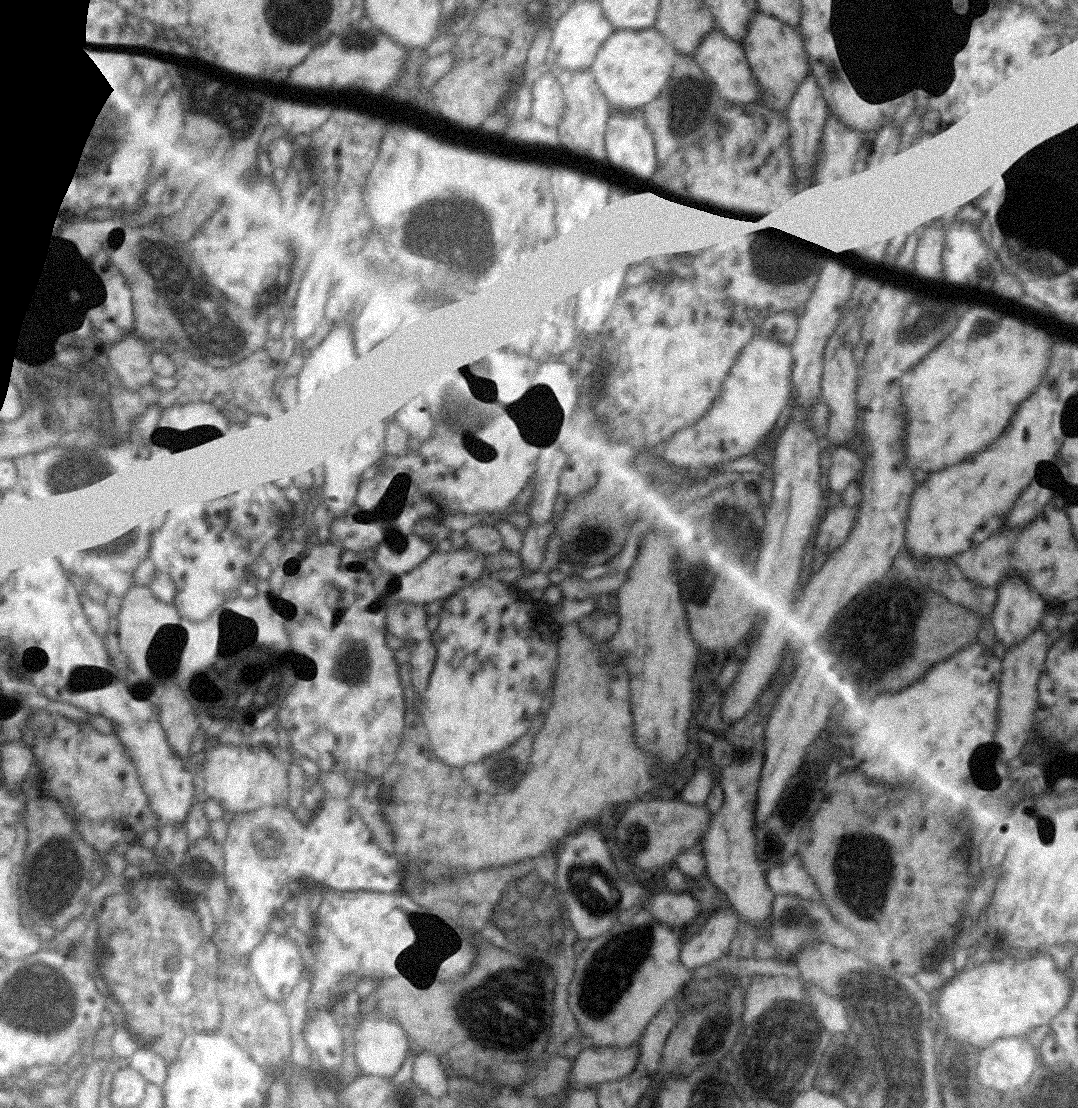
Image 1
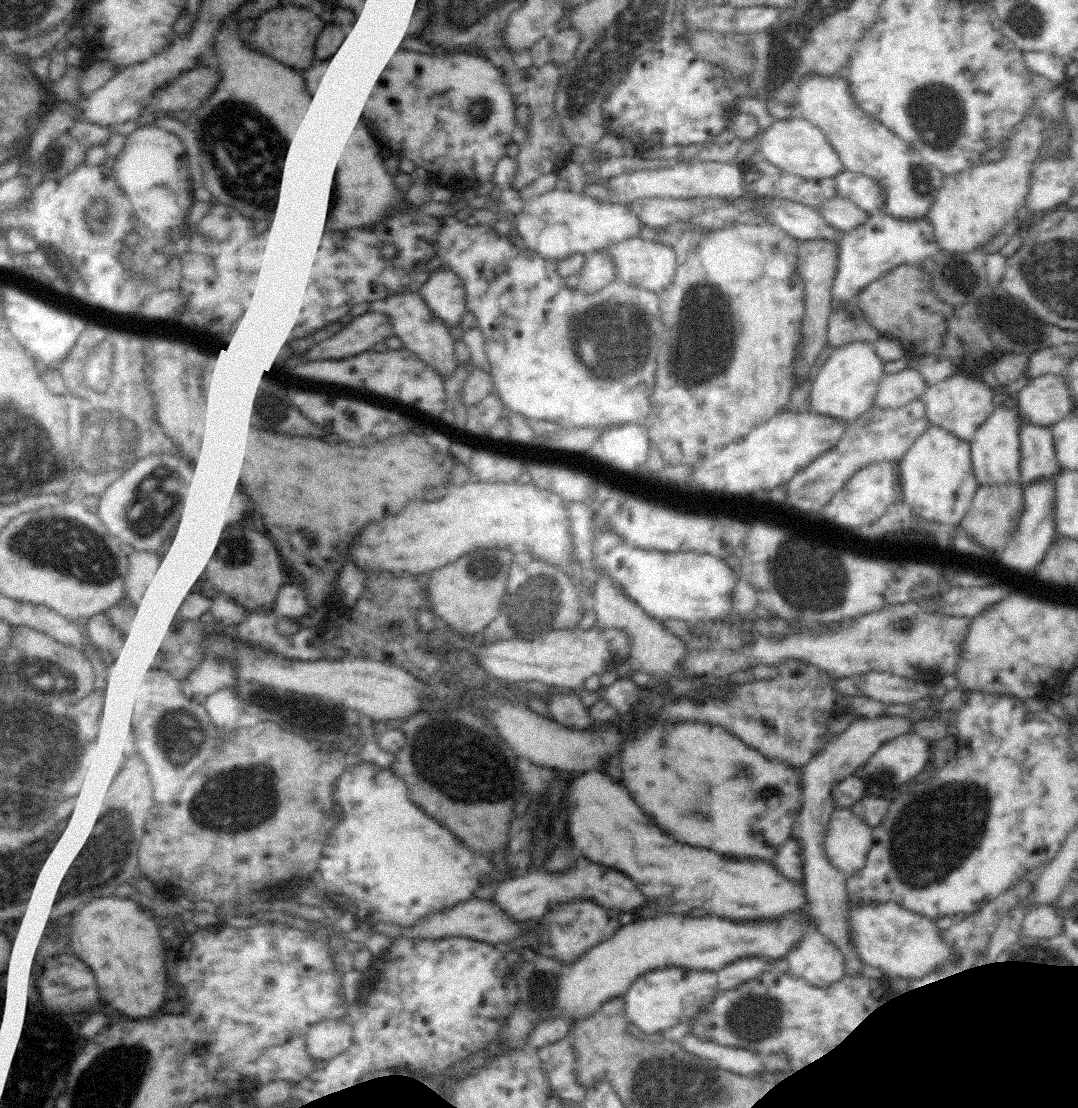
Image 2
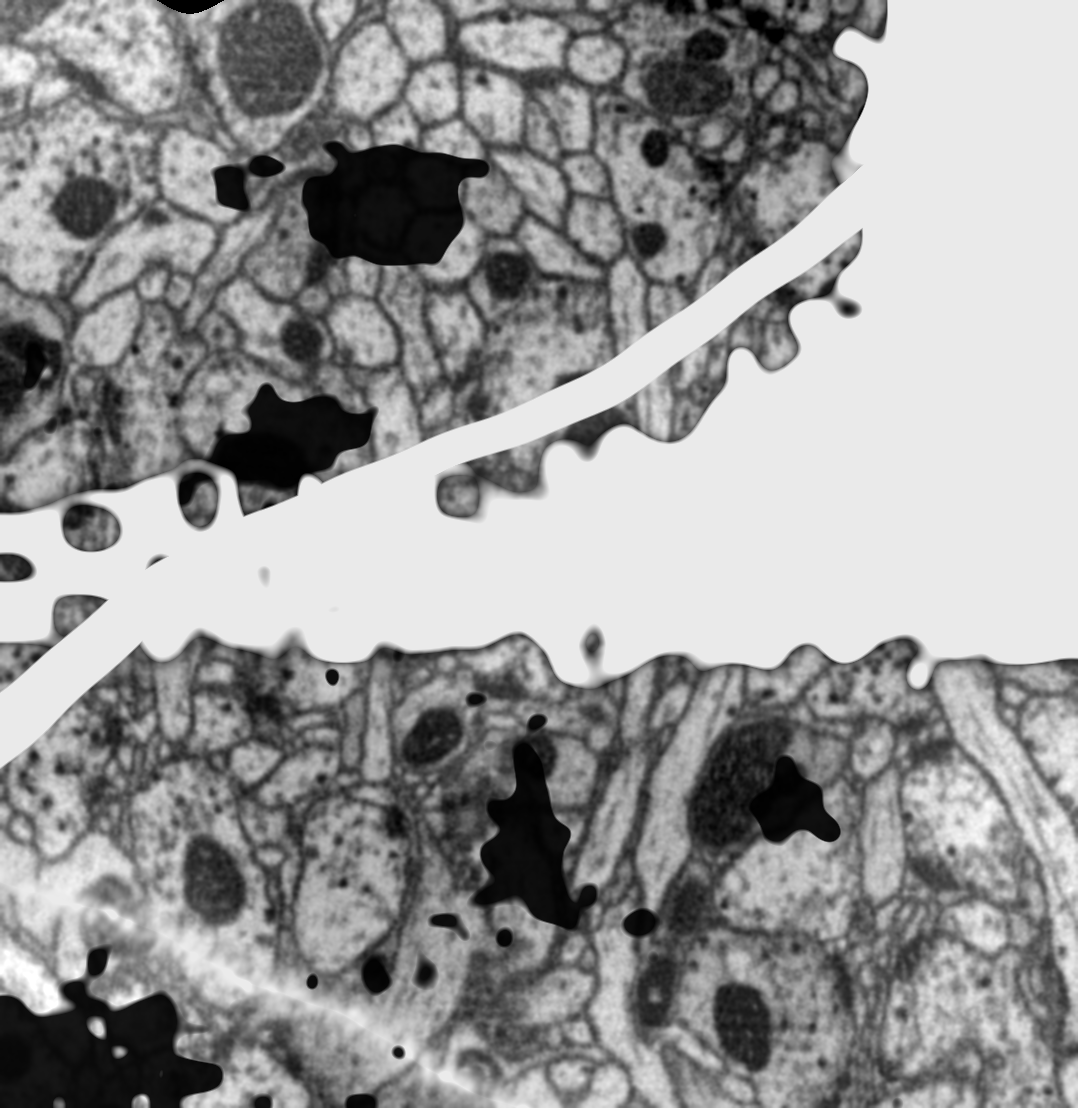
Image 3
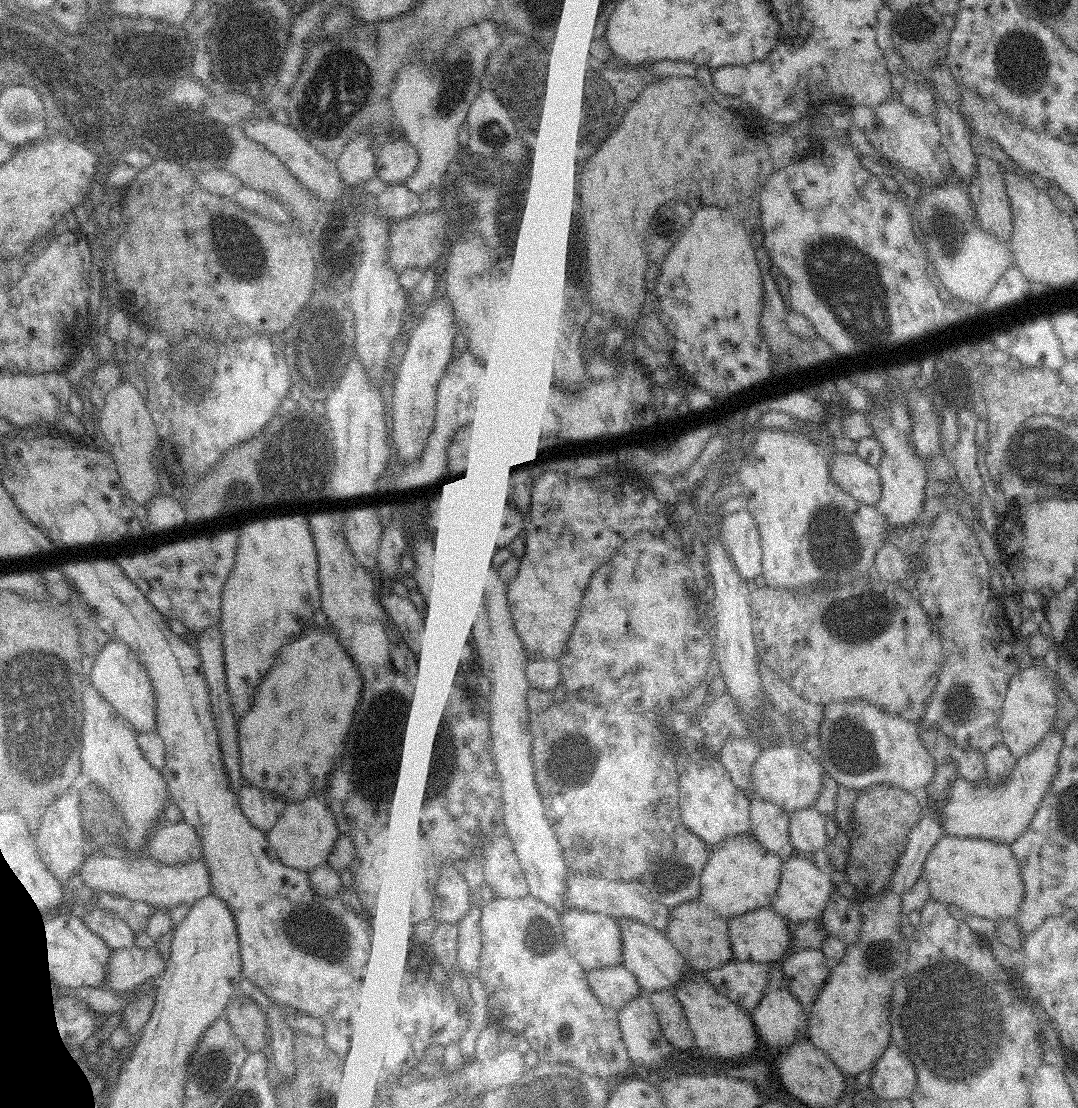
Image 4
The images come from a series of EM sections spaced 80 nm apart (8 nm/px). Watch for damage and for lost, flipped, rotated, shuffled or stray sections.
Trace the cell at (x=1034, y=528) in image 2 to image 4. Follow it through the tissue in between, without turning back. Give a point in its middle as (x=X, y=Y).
(x=657, y=965)

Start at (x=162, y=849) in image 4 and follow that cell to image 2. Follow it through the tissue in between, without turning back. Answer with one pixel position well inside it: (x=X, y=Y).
(x=814, y=959)

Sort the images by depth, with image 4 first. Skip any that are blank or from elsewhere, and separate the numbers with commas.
4, 3, 1, 2

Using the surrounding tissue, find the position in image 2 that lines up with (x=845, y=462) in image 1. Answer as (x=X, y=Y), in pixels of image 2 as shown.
(x=621, y=694)

